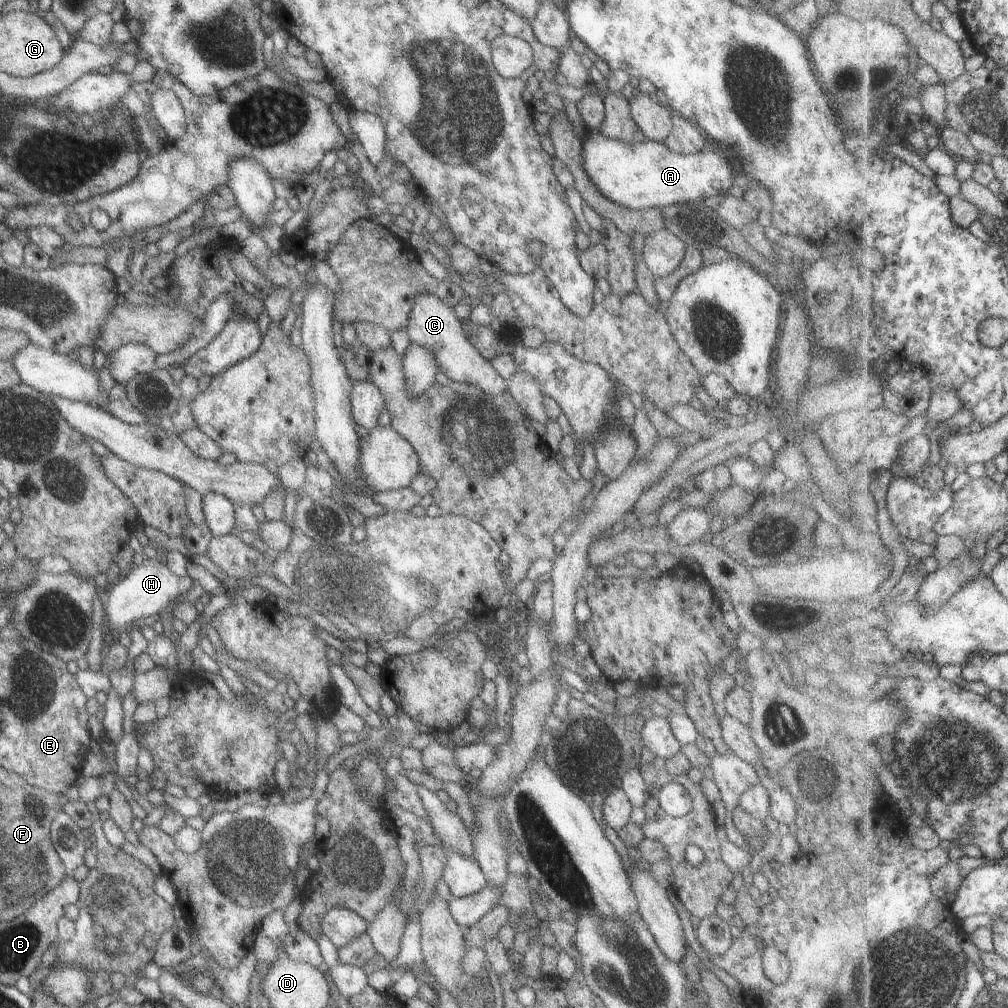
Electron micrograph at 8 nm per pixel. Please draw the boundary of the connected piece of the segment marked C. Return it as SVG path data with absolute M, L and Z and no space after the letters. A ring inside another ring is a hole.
M429 294L415 296L405 330L409 345L421 346L431 352L438 370L443 372L446 381L469 384L491 396L499 396L501 392L506 392L506 380L503 380L488 360L483 359L481 354L465 340L461 321L457 319L452 308L447 307L447 304L443 304L441 300Z

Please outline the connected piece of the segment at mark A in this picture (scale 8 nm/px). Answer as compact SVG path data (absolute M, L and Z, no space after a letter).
M593 131L583 140L581 166L593 186L607 200L629 209L664 208L676 203L721 196L734 184L735 172L723 156L727 149L718 143L708 143L699 152L680 154L670 152L663 142L622 142L603 138Z

